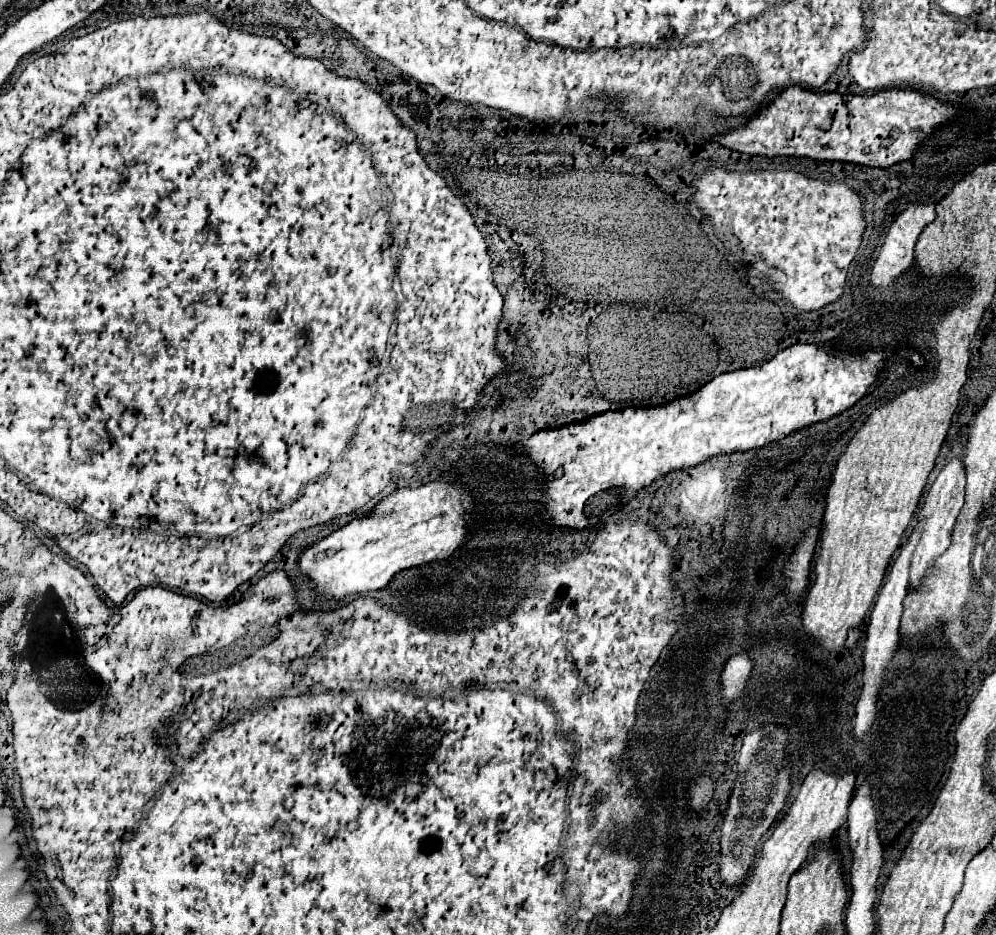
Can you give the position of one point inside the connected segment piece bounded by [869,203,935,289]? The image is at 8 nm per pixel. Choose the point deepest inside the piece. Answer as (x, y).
(896, 256)

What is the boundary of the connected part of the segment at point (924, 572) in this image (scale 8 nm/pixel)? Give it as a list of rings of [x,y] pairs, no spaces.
[[[955,457],[951,459],[943,469],[941,473],[937,475],[935,483],[931,485],[929,489],[929,495],[925,499],[925,507],[921,511],[923,517],[927,517],[927,527],[923,531],[923,539],[919,541],[919,547],[915,549],[915,555],[913,555],[913,561],[911,561],[911,589],[917,591],[921,585],[923,585],[923,579],[929,575],[929,567],[935,563],[937,557],[941,557],[945,553],[945,549],[951,545],[951,527],[963,507],[963,495],[965,495],[965,483],[967,483],[967,477],[965,477],[965,465],[963,465],[963,459]]]

